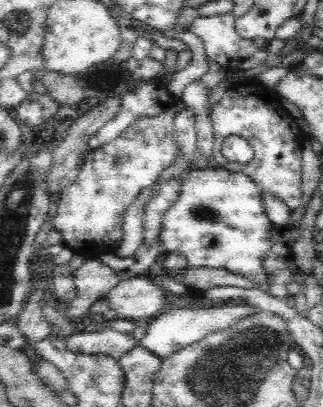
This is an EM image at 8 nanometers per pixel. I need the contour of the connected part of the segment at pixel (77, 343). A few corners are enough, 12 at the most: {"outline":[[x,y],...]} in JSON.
{"outline":[[114,328],[81,329],[64,347],[119,359],[138,342]]}

